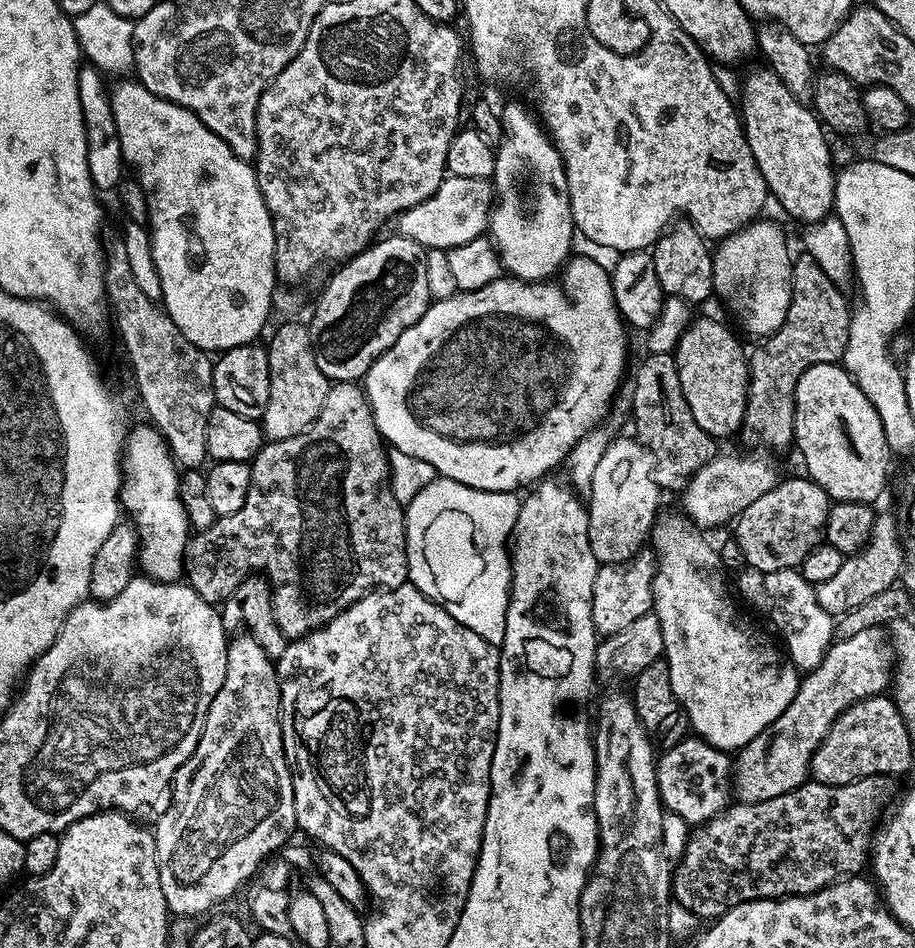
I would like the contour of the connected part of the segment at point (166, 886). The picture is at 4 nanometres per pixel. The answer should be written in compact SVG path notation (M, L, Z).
M236 634L231 637L226 662L226 678L222 682L222 690L214 694L214 702L210 702L210 710L206 714L206 722L202 734L198 738L198 746L194 754L176 772L172 780L172 801L154 824L156 838L156 857L158 858L158 874L162 882L162 894L166 898L169 913L176 918L197 918L211 913L215 904L234 895L248 879L255 877L261 864L293 839L292 831L297 831L296 811L294 810L294 786L292 785L292 765L288 763L282 742L282 726L280 725L280 680L276 676L276 666L266 650L249 634Z

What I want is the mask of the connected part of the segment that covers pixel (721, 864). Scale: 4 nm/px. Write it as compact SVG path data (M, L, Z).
M867 776L849 784L805 782L786 794L778 794L778 798L753 804L733 803L713 820L691 829L685 853L670 872L675 903L699 918L715 918L742 902L814 894L835 884L838 878L863 873L870 860L880 811L893 803L892 784L891 776Z

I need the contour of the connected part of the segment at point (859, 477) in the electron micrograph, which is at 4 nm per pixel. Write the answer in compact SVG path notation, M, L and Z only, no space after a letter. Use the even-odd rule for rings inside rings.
M819 364L818 366L810 366L802 374L802 378L798 378L798 386L796 387L796 405L794 406L794 441L795 451L800 451L800 456L804 459L804 468L807 475L814 481L825 494L833 501L839 502L858 502L859 504L872 504L884 492L884 487L888 484L888 460L890 461L890 453L888 443L886 442L886 434L882 430L882 418L878 418L878 410L874 410L874 406L870 406L870 398L866 398L866 394L862 394L862 390L854 382L854 378L850 378L850 374L840 364Z

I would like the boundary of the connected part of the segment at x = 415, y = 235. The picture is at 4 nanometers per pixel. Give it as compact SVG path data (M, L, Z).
M445 175L438 190L430 194L430 198L400 213L398 232L399 235L418 242L426 250L457 248L471 240L479 240L485 235L493 203L494 189L488 180Z

